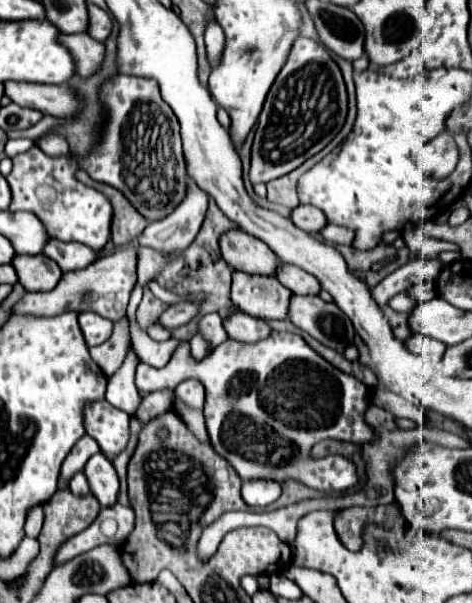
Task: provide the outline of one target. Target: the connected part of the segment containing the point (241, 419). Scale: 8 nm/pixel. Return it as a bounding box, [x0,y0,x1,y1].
[136,331,378,507]

